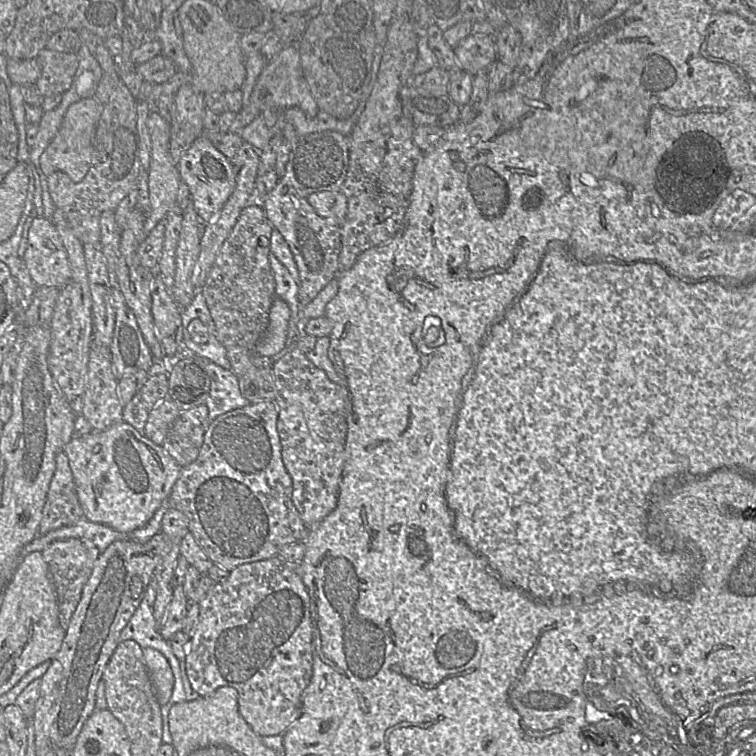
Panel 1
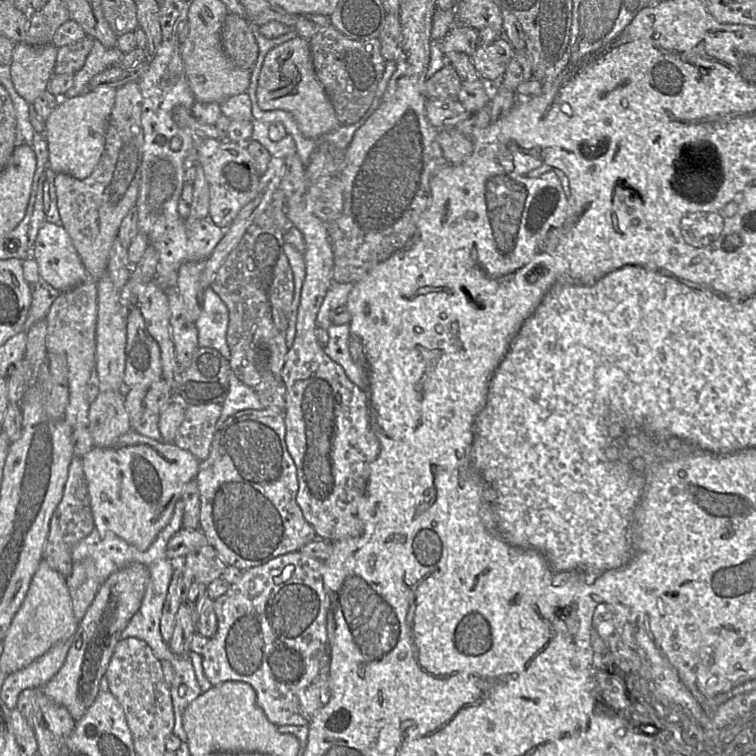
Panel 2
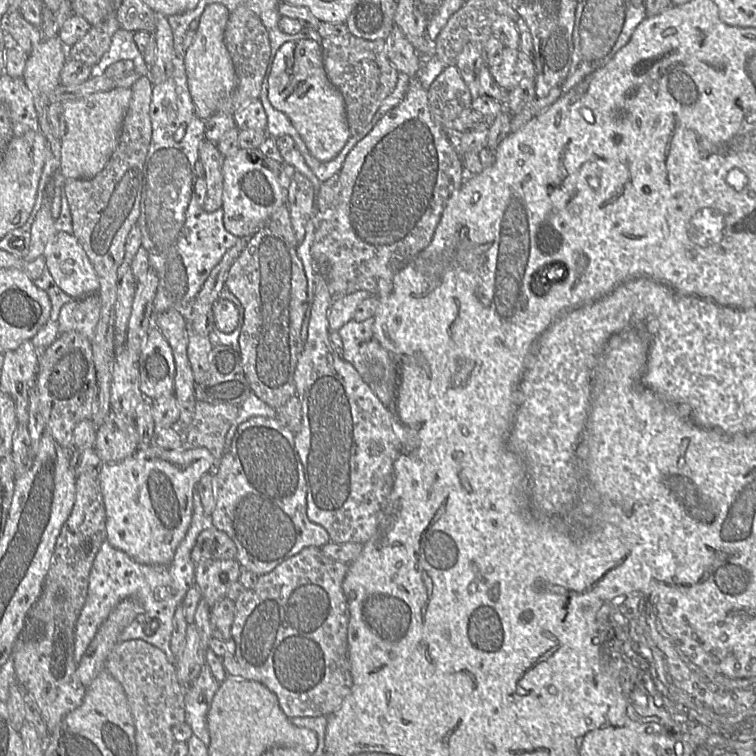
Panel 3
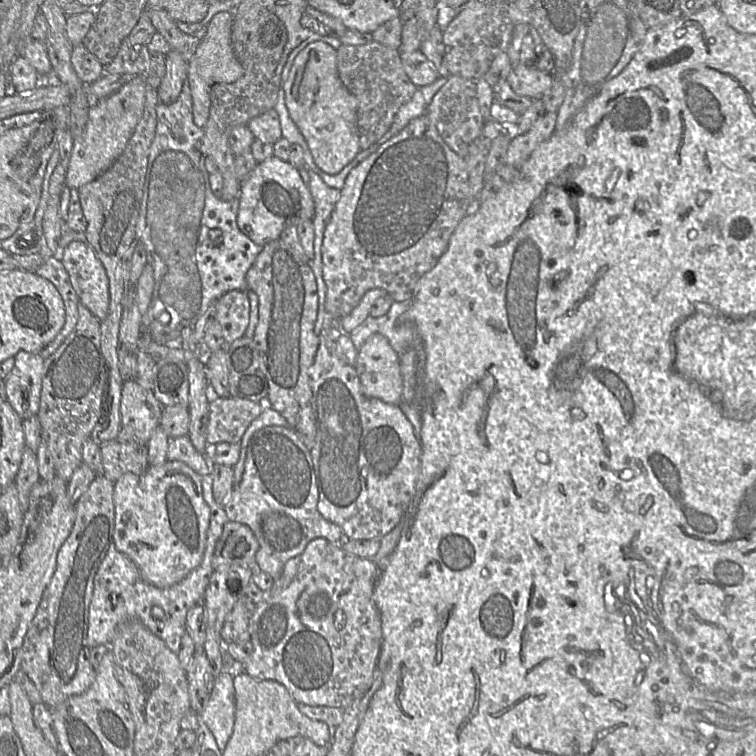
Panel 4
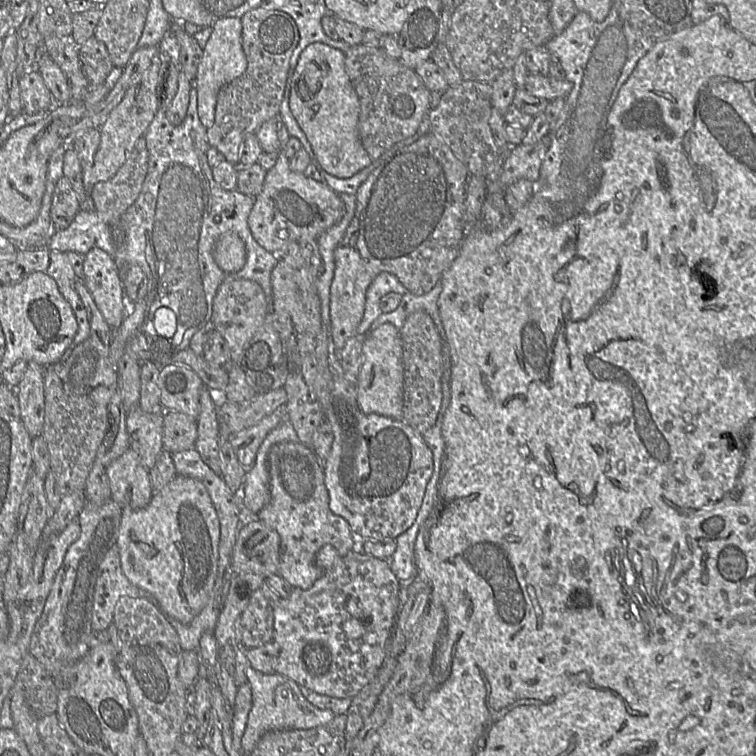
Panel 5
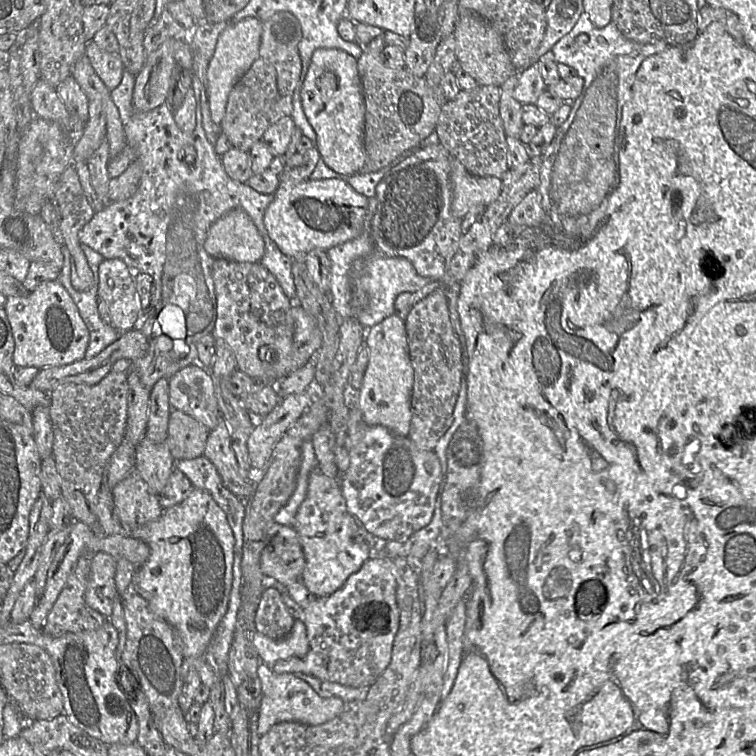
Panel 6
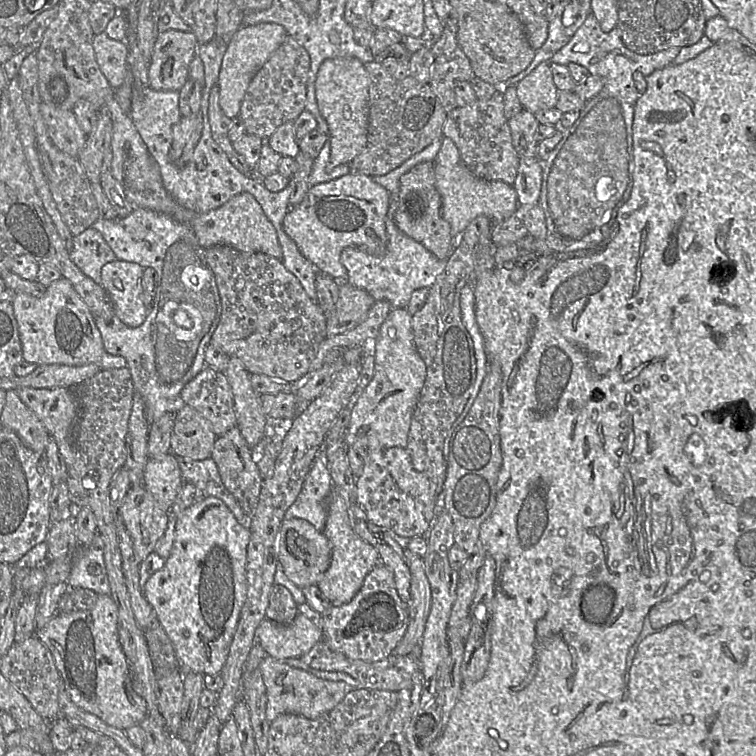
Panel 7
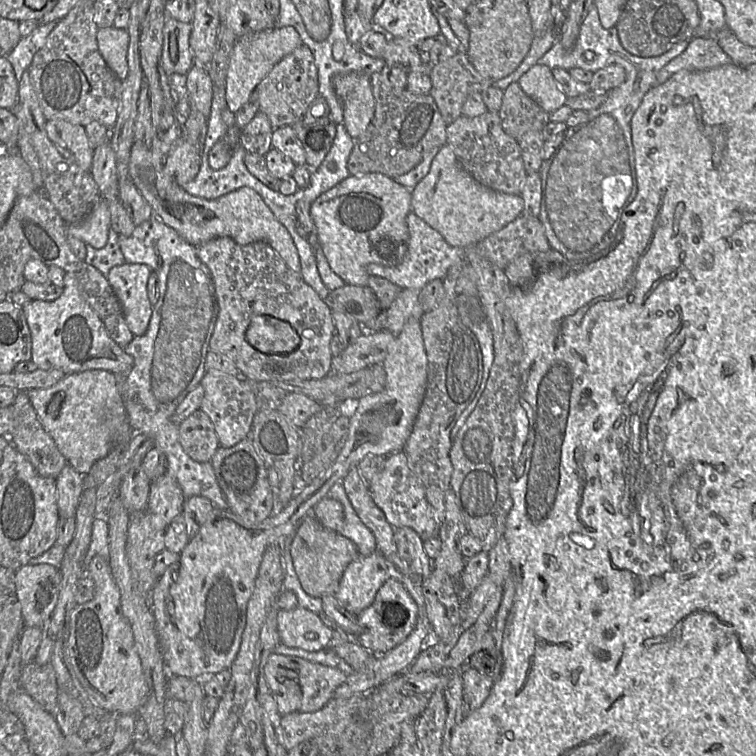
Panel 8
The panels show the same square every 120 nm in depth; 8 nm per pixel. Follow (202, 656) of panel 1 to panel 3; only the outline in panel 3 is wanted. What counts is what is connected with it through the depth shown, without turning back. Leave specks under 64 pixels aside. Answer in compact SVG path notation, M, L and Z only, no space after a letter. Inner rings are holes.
M315 546L304 548L298 554L291 556L277 565L272 571L259 576L257 583L235 601L235 616L231 627L231 639L235 642L235 652L222 659L227 676L241 677L265 685L277 698L285 715L295 717L328 716L344 701L352 687L352 676L348 661L347 629L349 621L348 606L343 593L342 584L347 574L349 564L326 557L321 549Z

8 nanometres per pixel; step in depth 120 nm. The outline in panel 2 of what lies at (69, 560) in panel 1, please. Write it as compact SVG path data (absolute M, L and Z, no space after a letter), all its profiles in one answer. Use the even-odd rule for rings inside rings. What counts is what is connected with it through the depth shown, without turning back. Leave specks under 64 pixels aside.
M91 558L74 561L72 572L65 578L75 618L80 621L93 602L101 585L95 562Z

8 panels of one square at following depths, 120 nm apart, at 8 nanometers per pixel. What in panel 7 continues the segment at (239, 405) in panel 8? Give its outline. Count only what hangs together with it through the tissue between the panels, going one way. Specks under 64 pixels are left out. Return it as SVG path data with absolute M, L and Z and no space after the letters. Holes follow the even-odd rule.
M205 365L184 386L180 399L208 421L217 437L236 427L233 392L224 372Z

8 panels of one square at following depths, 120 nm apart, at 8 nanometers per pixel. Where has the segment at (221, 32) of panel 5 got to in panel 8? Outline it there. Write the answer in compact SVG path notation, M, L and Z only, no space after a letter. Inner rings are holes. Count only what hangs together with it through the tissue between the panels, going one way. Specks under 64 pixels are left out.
M275 27L237 38L230 54L226 74L225 101L227 108L232 113L236 113L248 101L252 91L272 68L302 44L298 32L293 27Z

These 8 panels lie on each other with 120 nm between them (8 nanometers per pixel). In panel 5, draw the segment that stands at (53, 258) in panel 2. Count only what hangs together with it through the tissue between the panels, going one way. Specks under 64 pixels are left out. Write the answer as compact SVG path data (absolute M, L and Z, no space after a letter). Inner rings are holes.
M92 248L84 255L82 280L107 324L118 328L125 318L125 292L116 260L104 250Z

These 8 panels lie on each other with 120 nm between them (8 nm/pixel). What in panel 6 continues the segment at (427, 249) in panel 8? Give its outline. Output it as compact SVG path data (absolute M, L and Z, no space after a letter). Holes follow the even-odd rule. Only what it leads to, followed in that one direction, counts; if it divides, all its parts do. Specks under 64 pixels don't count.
M370 198L364 228L359 237L329 248L326 251L331 271L329 296L335 312L341 319L353 317L351 307L352 292L349 274L355 261L360 261L362 263L359 280L367 294L368 301L366 306L363 306L355 312L355 318L357 318L363 327L366 328L365 335L367 329L370 329L395 313L394 302L399 294L403 292L414 293L432 282L431 279L420 276L408 259L404 257L388 257L377 251L370 235L370 222L376 207L376 198Z

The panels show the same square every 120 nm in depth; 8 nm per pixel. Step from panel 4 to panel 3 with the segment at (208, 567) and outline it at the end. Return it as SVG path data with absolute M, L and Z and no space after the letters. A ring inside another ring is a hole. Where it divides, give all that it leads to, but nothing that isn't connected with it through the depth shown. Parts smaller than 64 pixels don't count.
M193 493L193 514L189 529L178 545L174 558L166 566L141 564L133 560L125 552L114 548L105 540L93 561L90 574L88 593L85 604L79 614L74 634L74 659L79 663L90 642L101 624L108 618L111 611L125 599L134 599L142 607L142 612L121 632L119 642L139 639L162 650L167 660L176 666L177 660L170 649L172 621L175 610L186 592L195 586L195 566L190 553L199 533L210 525L211 516L204 515L199 494Z

